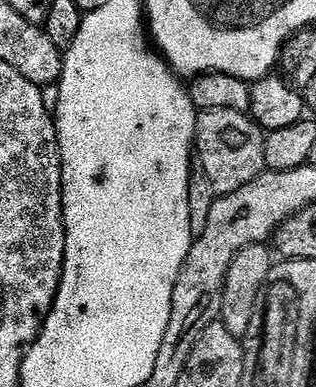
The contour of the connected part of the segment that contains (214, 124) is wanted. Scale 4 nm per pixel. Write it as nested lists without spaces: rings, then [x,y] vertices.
[[[240,110],[199,111],[196,126],[196,156],[208,174],[218,196],[227,196],[240,186],[248,186],[267,171],[264,148],[266,132],[249,112]]]

